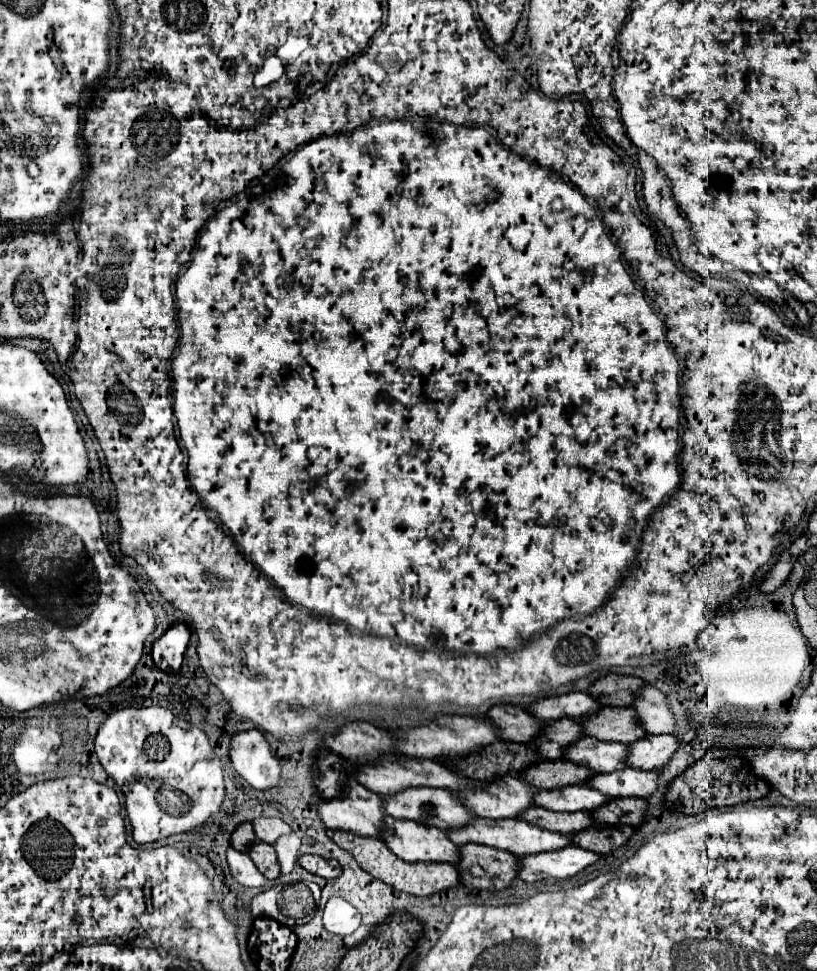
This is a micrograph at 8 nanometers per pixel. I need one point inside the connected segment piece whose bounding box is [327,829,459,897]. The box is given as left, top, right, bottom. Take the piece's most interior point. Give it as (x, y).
(420, 879)

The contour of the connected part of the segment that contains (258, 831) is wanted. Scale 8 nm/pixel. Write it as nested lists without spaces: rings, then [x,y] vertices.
[[[259,817],[259,819],[253,821],[253,829],[255,829],[255,835],[257,835],[259,841],[271,843],[271,845],[281,835],[291,833],[291,827],[283,819],[277,819],[277,817]]]

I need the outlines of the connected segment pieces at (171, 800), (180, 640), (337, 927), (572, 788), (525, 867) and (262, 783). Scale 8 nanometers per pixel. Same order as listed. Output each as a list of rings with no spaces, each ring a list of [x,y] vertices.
[[[123,707],[111,713],[97,731],[95,753],[103,769],[115,779],[125,795],[125,809],[133,827],[133,839],[139,845],[191,831],[221,809],[225,797],[221,759],[215,755],[207,735],[199,727],[177,727],[173,713],[163,707]]]
[[[173,623],[159,639],[153,641],[153,661],[159,669],[167,673],[179,671],[183,663],[183,653],[189,643],[189,627],[185,623]]]
[[[333,897],[323,911],[323,927],[333,935],[351,935],[361,925],[361,915],[345,899]]]
[[[569,785],[553,791],[537,791],[533,803],[551,811],[591,811],[601,807],[611,797],[601,795],[599,791],[587,785]]]
[[[573,845],[561,851],[525,855],[525,857],[517,857],[517,863],[519,863],[517,879],[523,879],[523,881],[541,881],[547,877],[565,879],[565,877],[577,875],[597,859],[599,859],[597,853],[573,847]]]
[[[247,729],[231,737],[229,759],[235,771],[253,789],[265,791],[281,779],[281,765],[273,757],[269,743],[257,729]]]

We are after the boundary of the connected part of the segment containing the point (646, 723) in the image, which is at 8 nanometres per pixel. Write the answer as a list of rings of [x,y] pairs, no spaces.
[[[651,685],[641,687],[641,691],[637,693],[631,707],[635,709],[637,721],[645,729],[645,733],[663,735],[663,733],[671,733],[675,729],[673,713],[665,701],[665,695],[659,689],[655,689]]]

